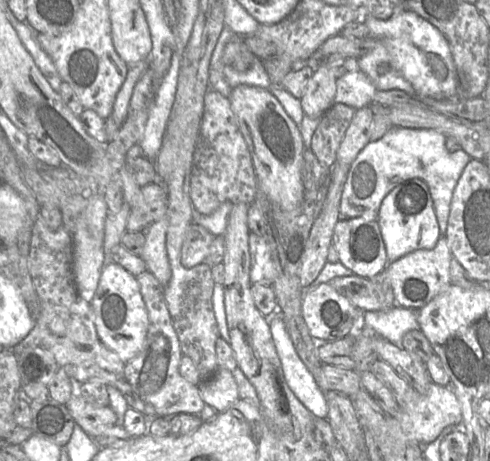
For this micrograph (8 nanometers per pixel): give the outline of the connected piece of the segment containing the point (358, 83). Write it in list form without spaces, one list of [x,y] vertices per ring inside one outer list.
[[[361,70],[347,71],[337,78],[334,104],[344,104],[355,109],[378,104],[373,100],[376,88]]]

